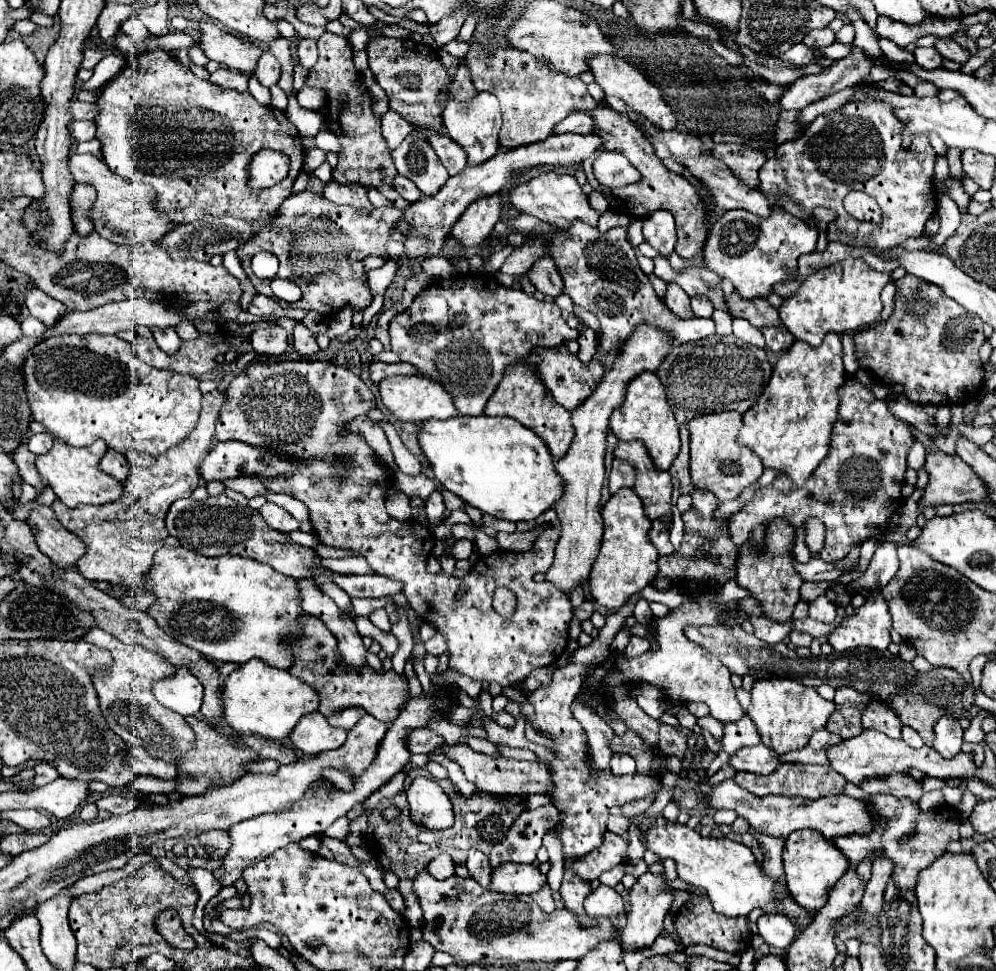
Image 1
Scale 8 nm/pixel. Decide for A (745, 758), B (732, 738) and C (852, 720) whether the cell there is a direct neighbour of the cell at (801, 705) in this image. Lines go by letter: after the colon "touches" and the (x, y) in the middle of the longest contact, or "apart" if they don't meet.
A: touches (769, 748)
B: touches (754, 726)
C: touches (831, 713)

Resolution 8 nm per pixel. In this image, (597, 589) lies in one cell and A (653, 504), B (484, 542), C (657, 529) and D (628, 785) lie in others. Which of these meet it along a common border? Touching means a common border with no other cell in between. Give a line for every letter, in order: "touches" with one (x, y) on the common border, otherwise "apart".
A: touches (642, 504)
B: apart
C: touches (650, 540)
D: touches (624, 604)

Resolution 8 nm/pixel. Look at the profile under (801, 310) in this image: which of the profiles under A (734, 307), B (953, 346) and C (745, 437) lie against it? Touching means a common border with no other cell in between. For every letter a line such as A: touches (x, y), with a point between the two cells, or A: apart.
A: touches (778, 315)
B: touches (865, 327)
C: touches (821, 341)

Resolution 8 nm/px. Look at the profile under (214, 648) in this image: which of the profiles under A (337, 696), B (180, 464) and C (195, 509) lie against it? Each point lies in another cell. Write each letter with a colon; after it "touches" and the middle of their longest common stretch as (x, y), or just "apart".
A: touches (284, 643)
B: touches (152, 563)
C: touches (240, 556)

